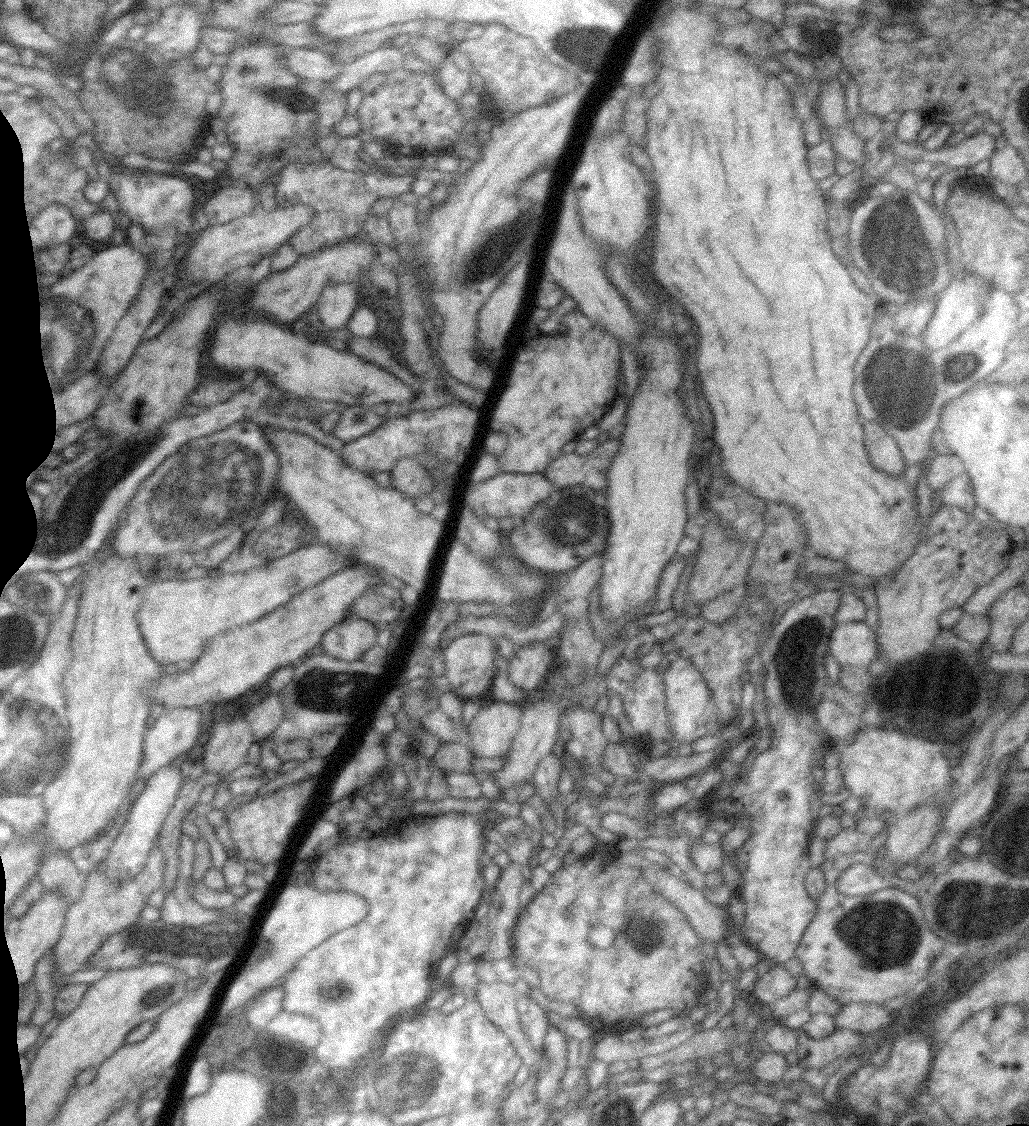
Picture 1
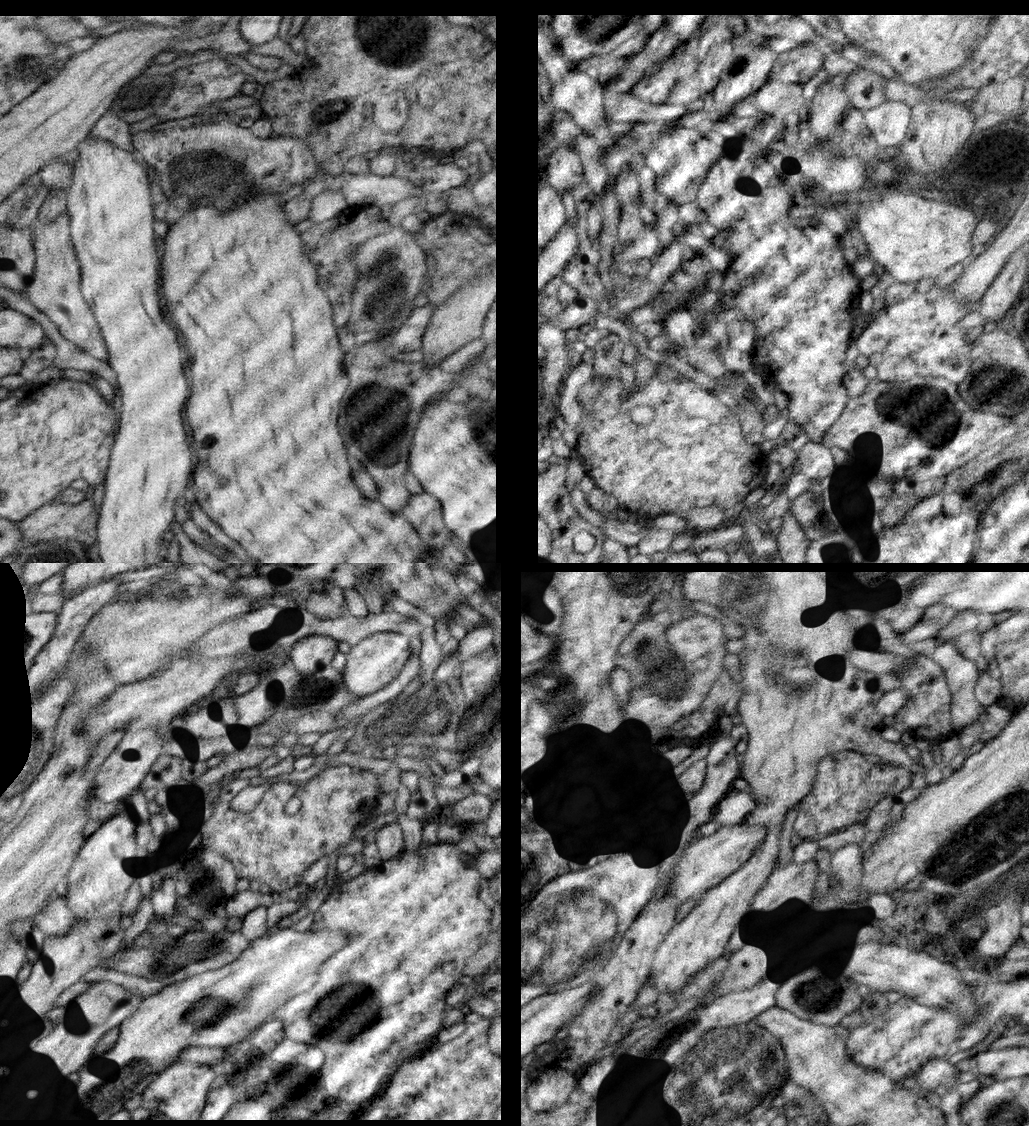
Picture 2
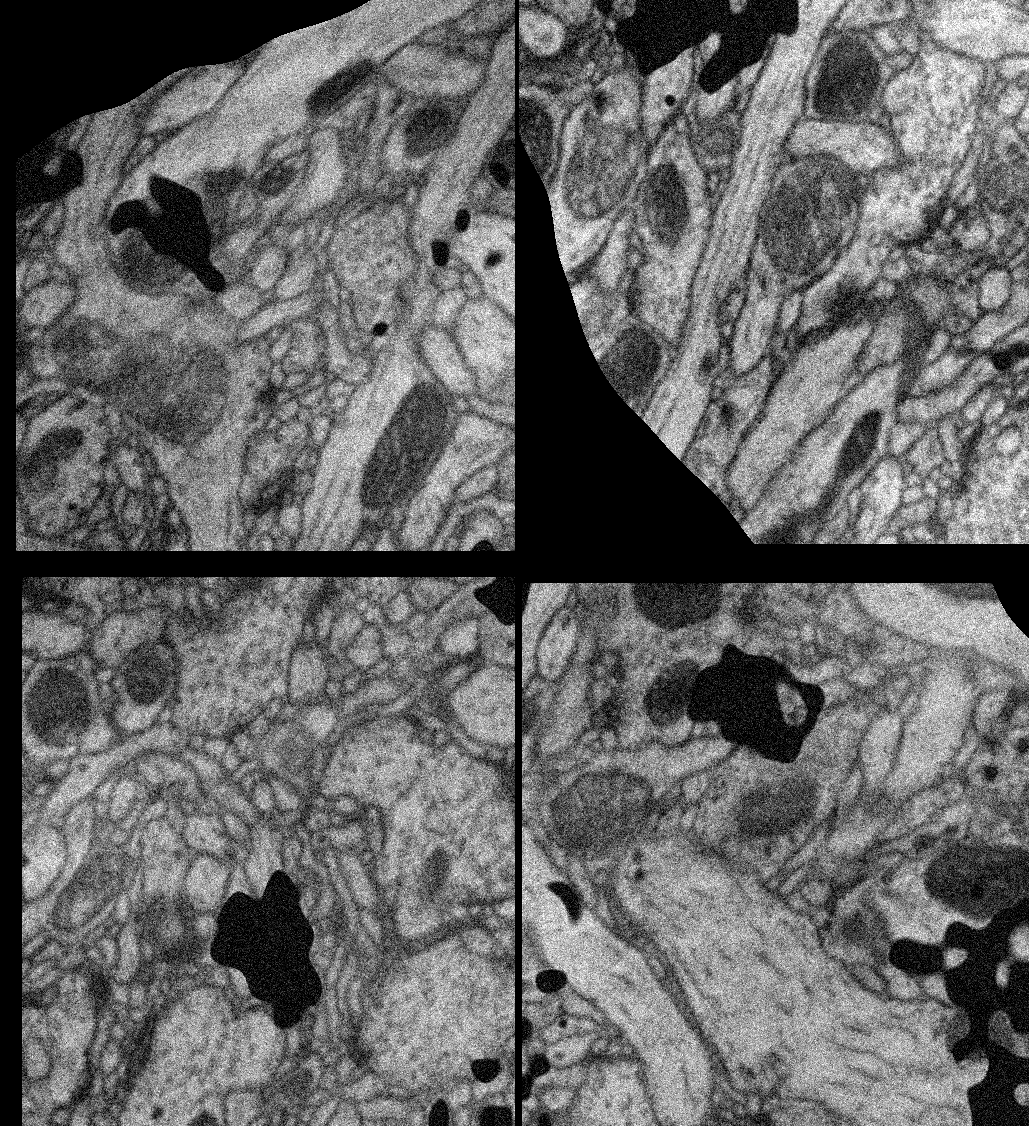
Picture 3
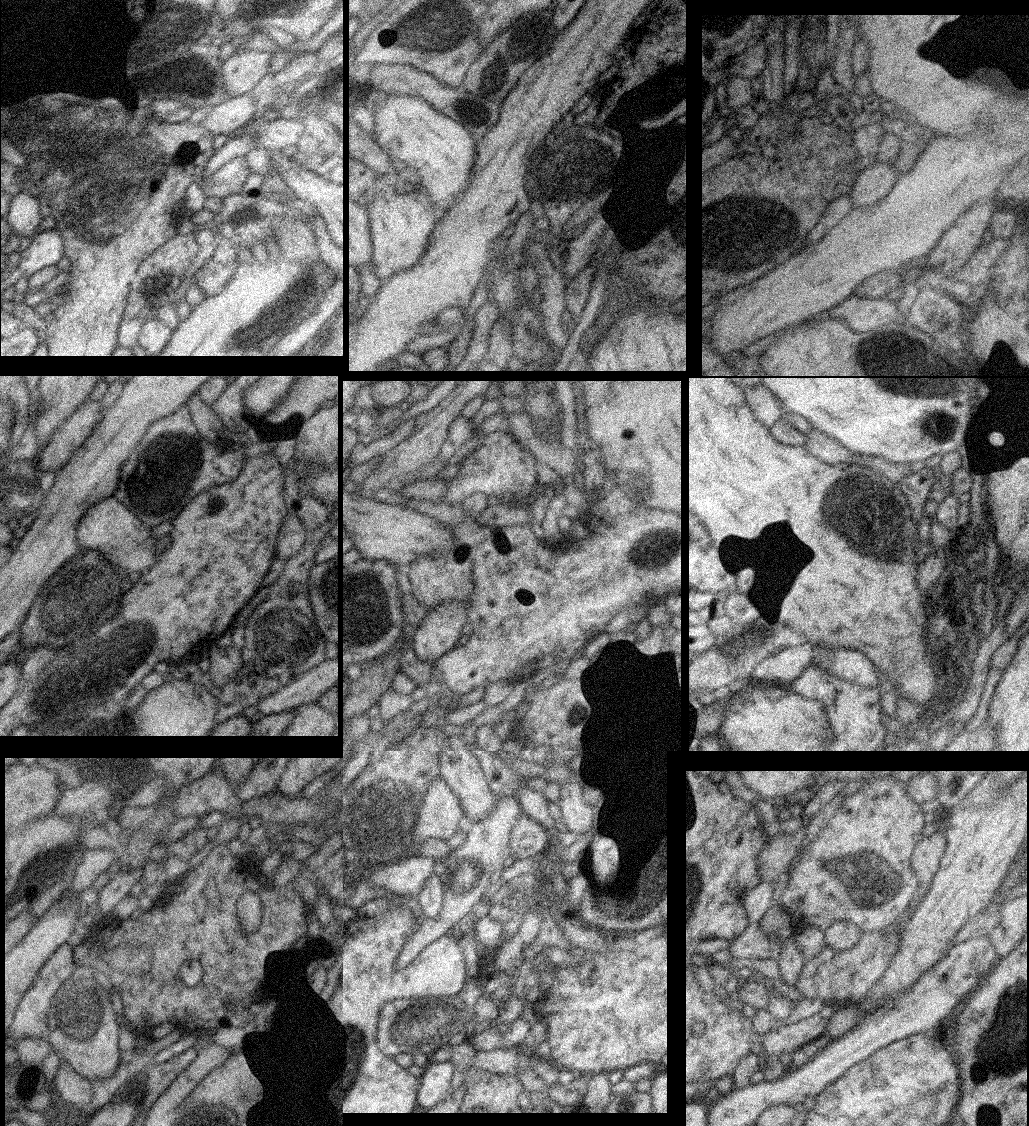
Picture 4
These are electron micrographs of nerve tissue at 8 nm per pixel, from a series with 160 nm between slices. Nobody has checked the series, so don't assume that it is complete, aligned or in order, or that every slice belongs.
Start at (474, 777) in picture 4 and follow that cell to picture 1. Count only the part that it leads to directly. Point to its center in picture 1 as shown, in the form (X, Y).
(526, 671)

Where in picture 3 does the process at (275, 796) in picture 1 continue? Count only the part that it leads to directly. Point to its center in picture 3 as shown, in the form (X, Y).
(996, 521)

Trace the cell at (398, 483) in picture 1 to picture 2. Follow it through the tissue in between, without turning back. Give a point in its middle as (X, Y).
(939, 1076)

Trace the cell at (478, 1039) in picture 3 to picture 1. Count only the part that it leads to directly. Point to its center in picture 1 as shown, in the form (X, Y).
(658, 964)

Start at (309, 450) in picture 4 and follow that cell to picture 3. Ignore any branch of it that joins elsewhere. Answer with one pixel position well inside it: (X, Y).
(483, 533)

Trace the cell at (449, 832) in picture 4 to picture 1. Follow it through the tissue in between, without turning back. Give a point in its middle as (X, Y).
(493, 731)

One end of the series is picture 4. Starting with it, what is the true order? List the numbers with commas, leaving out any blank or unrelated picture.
4, 3, 2, 1

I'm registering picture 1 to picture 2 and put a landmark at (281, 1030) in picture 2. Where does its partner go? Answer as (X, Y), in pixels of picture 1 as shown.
(268, 1009)

